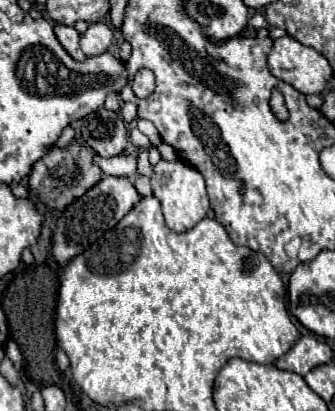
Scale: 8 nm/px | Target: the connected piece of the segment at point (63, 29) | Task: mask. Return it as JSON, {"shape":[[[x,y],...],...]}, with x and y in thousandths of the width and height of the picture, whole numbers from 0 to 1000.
{"shape":[[[167,61],[161,75],[167,75],[167,90],[173,90],[179,109],[203,124],[203,134],[209,134],[215,144],[227,144],[227,148],[251,148],[251,144],[257,144],[257,134],[245,129],[245,119],[239,119],[239,109],[233,109],[239,85],[233,85],[233,75],[227,75],[221,66]]]}

